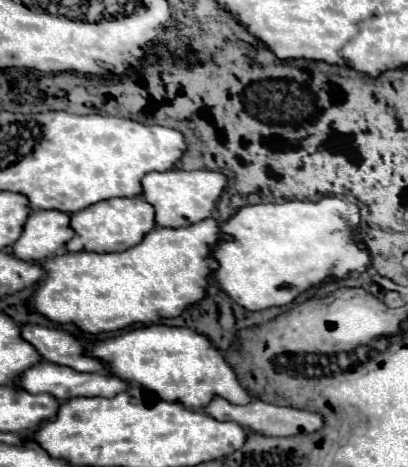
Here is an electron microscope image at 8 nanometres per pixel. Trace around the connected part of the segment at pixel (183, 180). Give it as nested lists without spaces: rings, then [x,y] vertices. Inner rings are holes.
[[[168,170],[168,172],[150,172],[142,178],[140,184],[142,184],[144,200],[154,206],[156,226],[184,228],[200,220],[206,220],[212,214],[222,188],[226,186],[226,178],[210,170],[194,170],[194,172]]]

